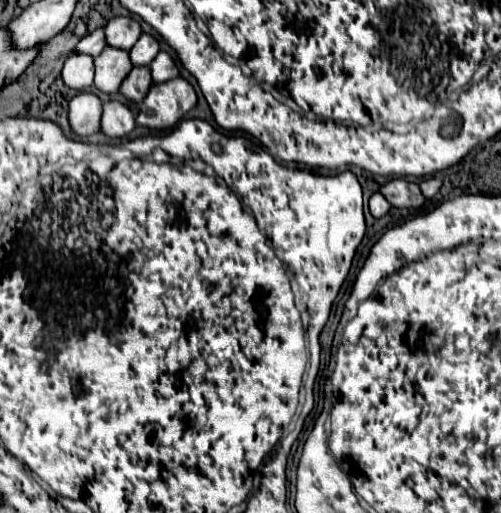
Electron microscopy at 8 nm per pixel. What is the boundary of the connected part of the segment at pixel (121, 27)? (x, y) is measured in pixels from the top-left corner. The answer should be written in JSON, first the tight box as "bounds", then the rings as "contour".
{"bounds":[104,17,140,51],"contour":[[[114,17],[104,27],[106,45],[124,51],[130,51],[130,47],[138,41],[140,33],[140,25],[132,17]]]}

